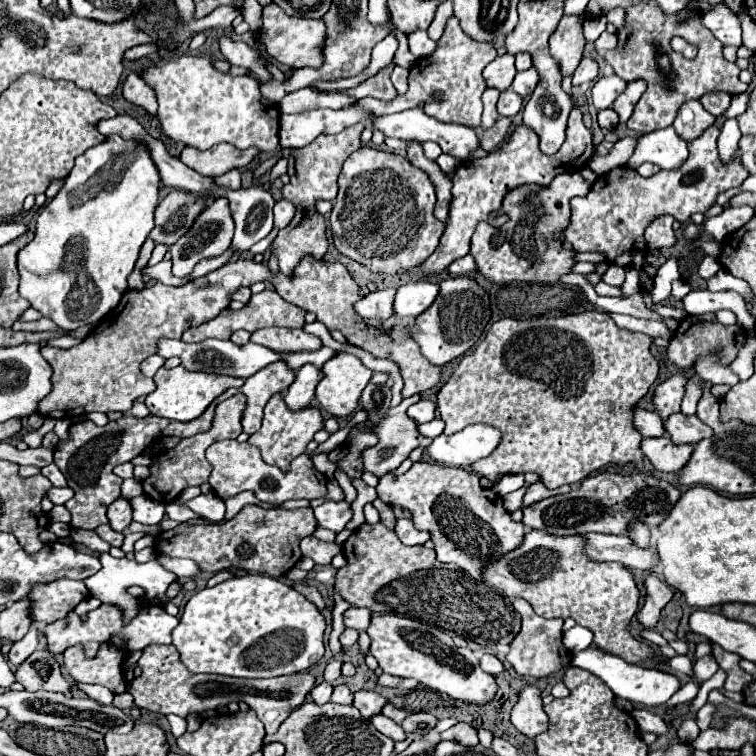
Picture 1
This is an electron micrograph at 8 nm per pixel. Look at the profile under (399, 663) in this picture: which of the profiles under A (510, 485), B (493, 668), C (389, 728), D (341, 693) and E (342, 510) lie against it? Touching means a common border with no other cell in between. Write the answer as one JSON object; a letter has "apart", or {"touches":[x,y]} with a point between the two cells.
{"A":"apart","B":{"touches":[483,669]},"C":"apart","D":"apart","E":"apart"}

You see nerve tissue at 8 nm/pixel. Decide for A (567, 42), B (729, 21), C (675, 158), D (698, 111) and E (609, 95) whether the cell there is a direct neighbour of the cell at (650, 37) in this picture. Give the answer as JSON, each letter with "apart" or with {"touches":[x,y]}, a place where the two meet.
{"A":"apart","B":{"touches":[711,32]},"C":{"touches":[654,130]},"D":{"touches":[681,105]},"E":{"touches":[621,77]}}

